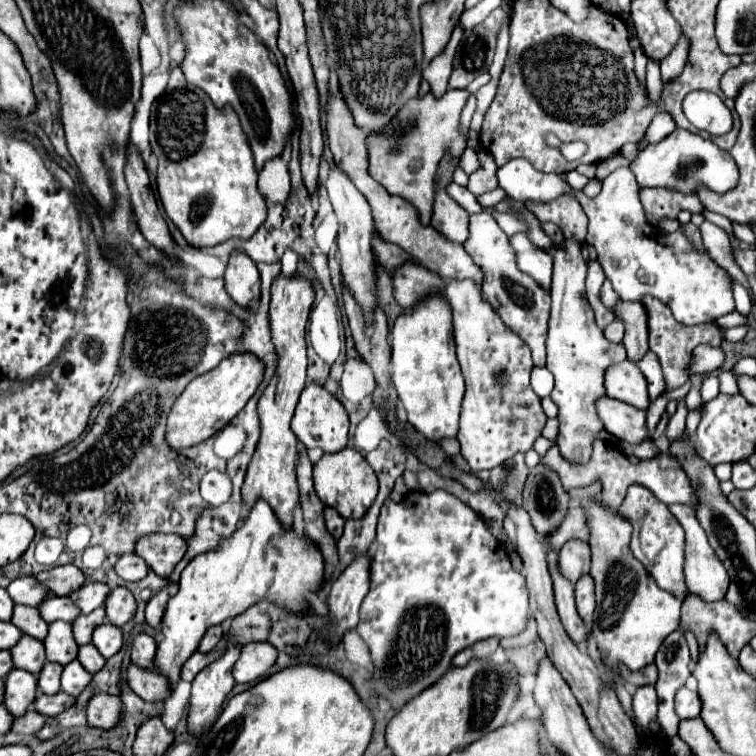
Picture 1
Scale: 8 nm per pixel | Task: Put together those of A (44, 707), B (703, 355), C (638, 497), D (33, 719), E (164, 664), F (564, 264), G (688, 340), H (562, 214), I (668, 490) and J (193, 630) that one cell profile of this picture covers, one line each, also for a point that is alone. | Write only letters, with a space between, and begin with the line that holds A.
A
B
C
D
E J
F
G
H
I

